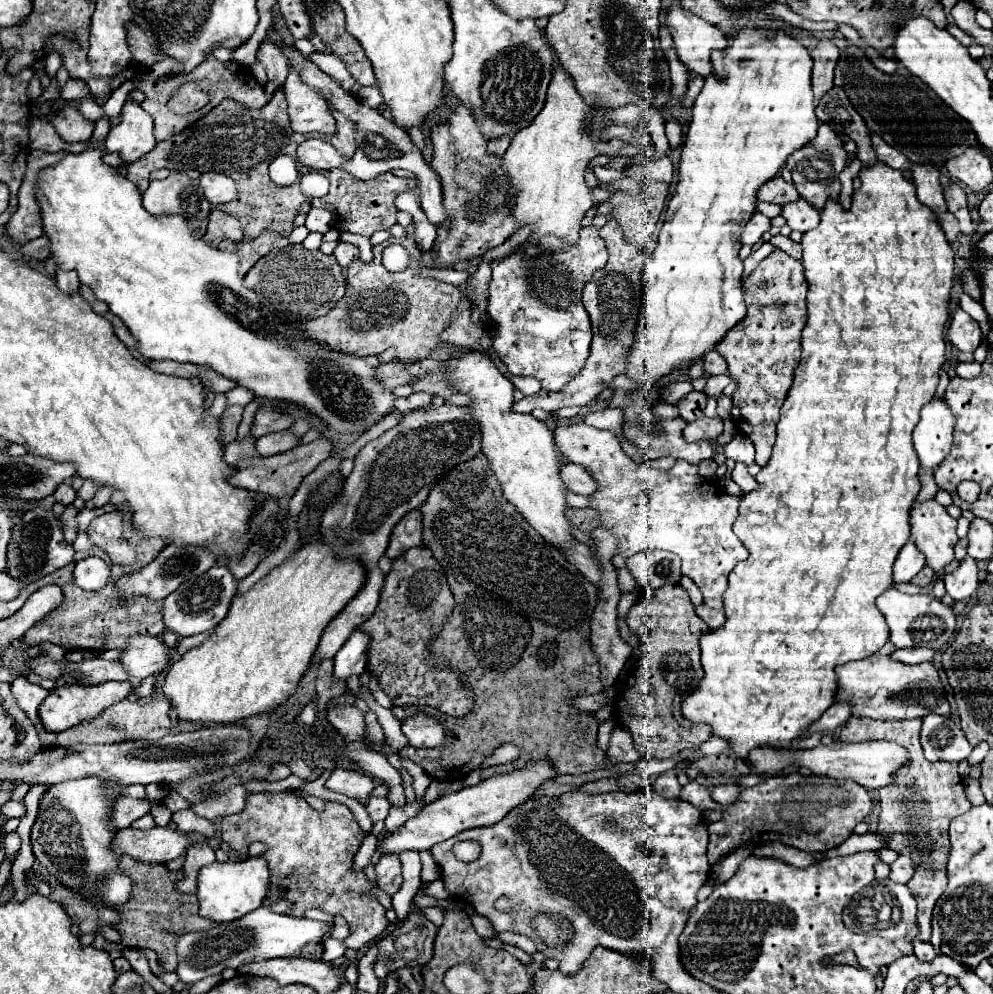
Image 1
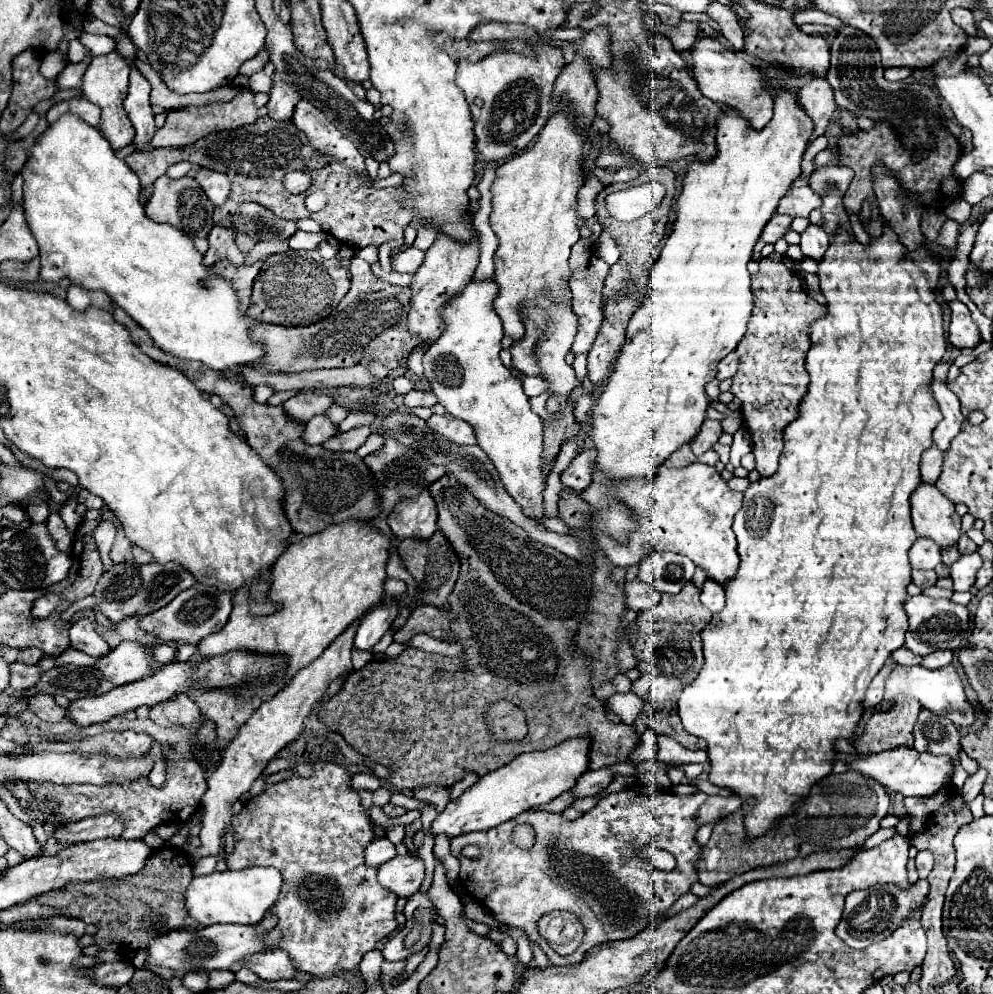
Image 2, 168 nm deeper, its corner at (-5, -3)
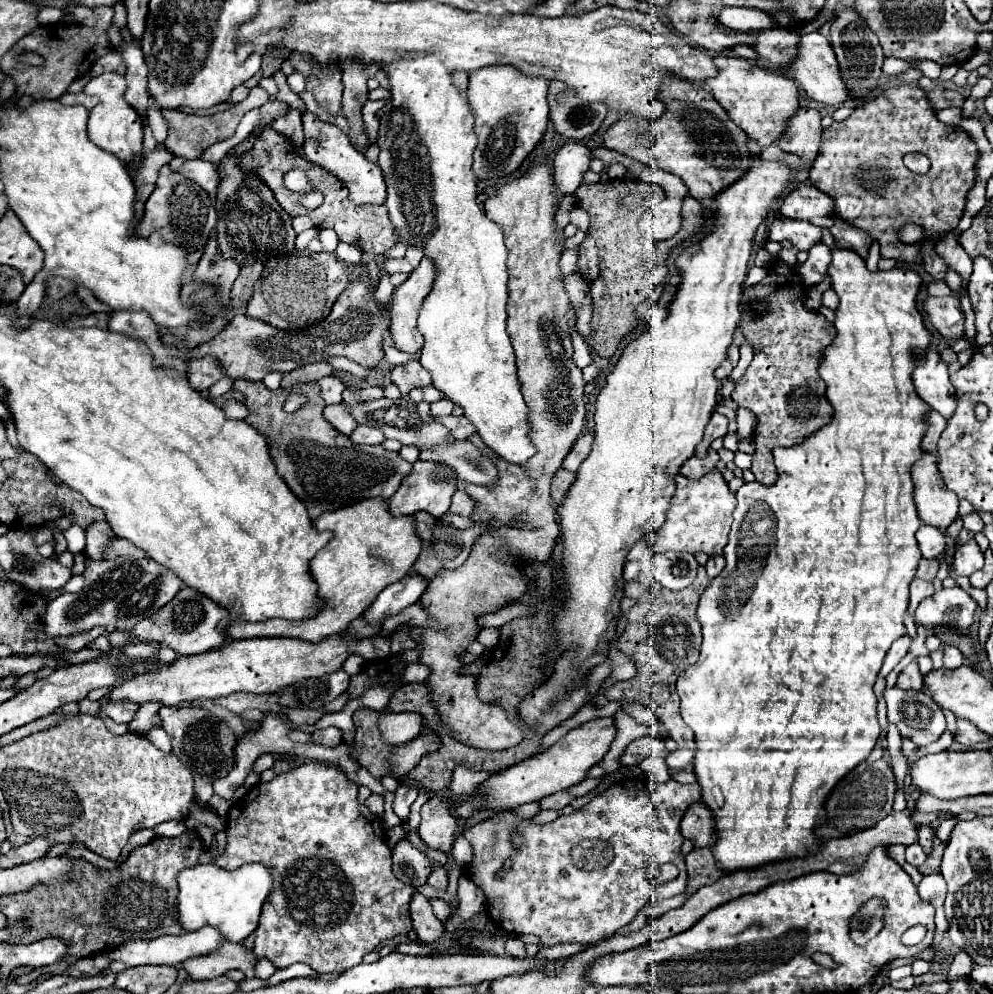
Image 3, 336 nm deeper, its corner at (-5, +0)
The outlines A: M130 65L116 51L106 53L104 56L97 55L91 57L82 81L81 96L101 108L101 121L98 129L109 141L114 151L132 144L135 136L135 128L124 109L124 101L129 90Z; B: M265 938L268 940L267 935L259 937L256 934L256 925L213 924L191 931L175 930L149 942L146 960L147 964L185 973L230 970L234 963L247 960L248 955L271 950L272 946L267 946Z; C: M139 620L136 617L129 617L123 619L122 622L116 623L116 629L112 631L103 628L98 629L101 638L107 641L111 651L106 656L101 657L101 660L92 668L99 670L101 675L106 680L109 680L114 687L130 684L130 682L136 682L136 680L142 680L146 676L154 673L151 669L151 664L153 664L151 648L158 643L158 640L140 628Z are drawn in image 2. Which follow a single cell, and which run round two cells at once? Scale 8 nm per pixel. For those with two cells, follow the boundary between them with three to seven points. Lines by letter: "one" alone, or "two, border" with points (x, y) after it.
A: one
B: one
C: two, border (151, 647), (131, 640), (122, 640), (111, 650)

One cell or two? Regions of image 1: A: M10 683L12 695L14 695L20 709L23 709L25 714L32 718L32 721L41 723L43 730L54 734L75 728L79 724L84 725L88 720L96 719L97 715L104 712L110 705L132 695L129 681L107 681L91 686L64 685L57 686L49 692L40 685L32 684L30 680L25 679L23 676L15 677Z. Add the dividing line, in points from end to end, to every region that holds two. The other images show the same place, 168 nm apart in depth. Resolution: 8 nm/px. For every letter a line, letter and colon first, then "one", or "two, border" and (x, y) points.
A: two, border (49, 692), (39, 704), (37, 711), (38, 720)

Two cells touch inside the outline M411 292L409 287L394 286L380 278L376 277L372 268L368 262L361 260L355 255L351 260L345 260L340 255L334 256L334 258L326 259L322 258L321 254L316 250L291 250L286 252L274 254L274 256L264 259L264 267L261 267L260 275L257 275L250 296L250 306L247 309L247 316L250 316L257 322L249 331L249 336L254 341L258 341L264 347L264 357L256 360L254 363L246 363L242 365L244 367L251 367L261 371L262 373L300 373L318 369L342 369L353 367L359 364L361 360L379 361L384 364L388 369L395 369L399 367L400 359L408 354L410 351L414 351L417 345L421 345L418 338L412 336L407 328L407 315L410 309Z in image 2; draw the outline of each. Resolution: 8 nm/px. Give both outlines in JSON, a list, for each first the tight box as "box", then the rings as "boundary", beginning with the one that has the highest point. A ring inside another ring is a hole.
[{"box":[247,250,350,326],"boundary":[[[291,250],[264,259],[250,296],[247,316],[280,326],[309,326],[329,316],[350,287],[349,261],[340,255],[322,258],[316,250]]]},{"box":[242,255,421,373],"boundary":[[[355,255],[351,260],[349,260],[349,267],[350,267],[350,287],[349,291],[347,291],[347,295],[344,296],[343,300],[339,302],[339,305],[332,310],[331,314],[324,318],[323,320],[315,323],[315,324],[309,324],[309,326],[280,326],[276,324],[268,324],[265,322],[256,322],[254,326],[252,326],[252,329],[249,331],[249,336],[252,337],[254,341],[258,341],[261,343],[261,345],[264,347],[264,357],[262,359],[256,360],[254,363],[246,363],[242,365],[242,368],[244,367],[251,367],[254,369],[257,369],[257,371],[261,371],[262,373],[300,373],[300,372],[306,372],[306,371],[312,371],[312,370],[318,370],[318,369],[342,369],[342,368],[349,368],[353,367],[356,364],[359,364],[361,360],[369,360],[369,361],[379,361],[381,364],[384,364],[388,369],[395,369],[397,366],[399,367],[400,359],[408,354],[410,351],[414,351],[413,348],[415,348],[417,345],[421,345],[418,338],[412,336],[412,334],[409,333],[407,328],[407,315],[409,313],[410,309],[410,301],[411,301],[411,292],[409,287],[400,287],[400,286],[394,286],[387,282],[384,282],[384,280],[380,280],[380,278],[376,277],[376,275],[373,273],[372,268],[370,268],[370,265],[368,262],[365,262],[365,260],[361,260],[361,258],[358,258],[357,255]]]}]

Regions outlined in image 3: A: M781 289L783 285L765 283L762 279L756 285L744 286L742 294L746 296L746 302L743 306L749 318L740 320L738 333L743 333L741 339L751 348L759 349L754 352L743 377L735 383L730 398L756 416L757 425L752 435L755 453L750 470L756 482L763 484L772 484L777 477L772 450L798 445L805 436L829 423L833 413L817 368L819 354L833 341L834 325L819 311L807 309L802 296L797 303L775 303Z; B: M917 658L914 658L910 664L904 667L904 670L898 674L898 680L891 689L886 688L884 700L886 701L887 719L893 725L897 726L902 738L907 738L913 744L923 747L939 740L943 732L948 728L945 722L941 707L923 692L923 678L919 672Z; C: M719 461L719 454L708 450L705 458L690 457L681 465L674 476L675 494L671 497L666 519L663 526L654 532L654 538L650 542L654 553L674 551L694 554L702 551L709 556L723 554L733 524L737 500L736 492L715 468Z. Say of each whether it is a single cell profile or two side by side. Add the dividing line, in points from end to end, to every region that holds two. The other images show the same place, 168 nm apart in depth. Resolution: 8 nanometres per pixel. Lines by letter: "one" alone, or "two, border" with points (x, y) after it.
A: one
B: two, border (895, 686), (907, 690), (922, 690)
C: two, border (714, 468), (711, 468), (699, 478), (690, 478), (678, 472)

